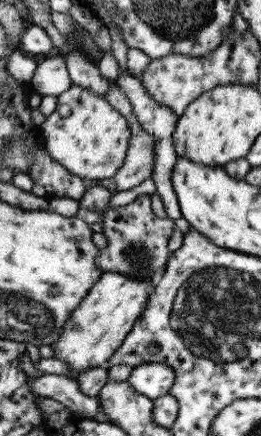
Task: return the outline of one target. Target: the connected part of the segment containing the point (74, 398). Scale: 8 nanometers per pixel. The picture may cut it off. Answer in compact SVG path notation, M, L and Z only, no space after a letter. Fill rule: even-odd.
M48 374L32 378L29 381L31 392L43 398L53 398L69 408L72 413L83 418L94 419L101 411L100 402L96 397L85 396L75 378L66 375Z

